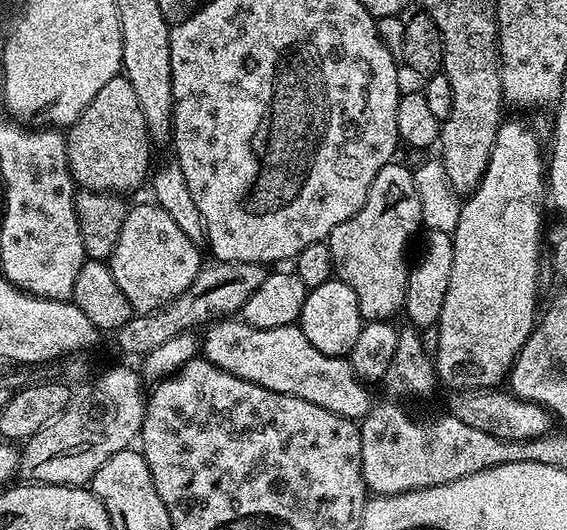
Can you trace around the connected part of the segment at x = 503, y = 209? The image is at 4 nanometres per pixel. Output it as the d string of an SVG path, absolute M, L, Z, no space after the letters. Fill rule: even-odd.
M505 119L494 138L490 162L478 182L478 186L461 203L458 226L451 232L454 246L454 266L450 266L450 286L446 286L446 302L442 302L440 322L435 329L434 367L439 383L450 384L454 390L492 390L505 383L512 364L520 355L520 347L534 331L538 316L536 312L536 278L540 270L540 235L544 232L544 204L546 208L546 152L540 149L540 140L535 132L520 120Z

